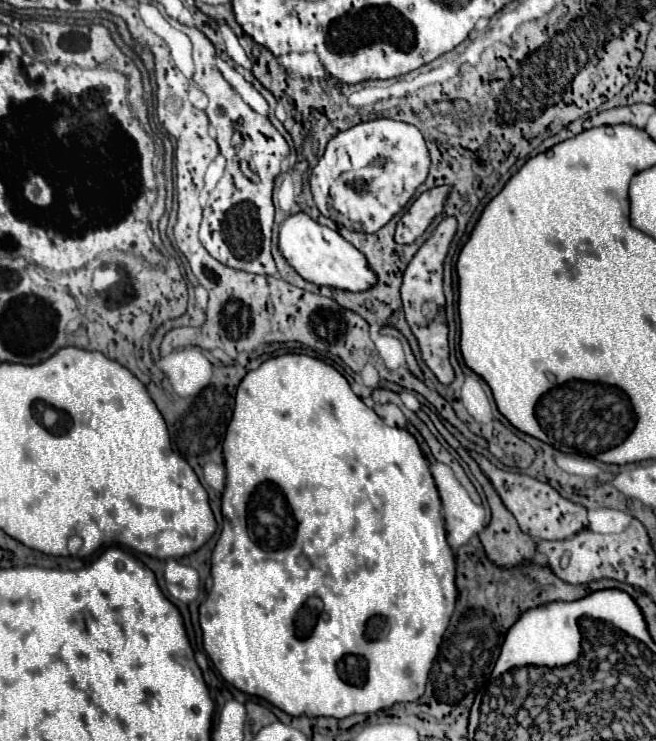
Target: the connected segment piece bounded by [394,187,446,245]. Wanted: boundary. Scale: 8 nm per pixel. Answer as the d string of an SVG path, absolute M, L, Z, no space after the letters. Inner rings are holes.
M436 187L430 191L424 191L410 209L402 215L402 219L396 225L394 241L400 245L414 243L430 225L430 221L442 213L446 199L446 187Z

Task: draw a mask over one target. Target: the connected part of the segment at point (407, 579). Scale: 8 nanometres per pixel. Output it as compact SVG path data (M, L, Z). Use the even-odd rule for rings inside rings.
M288 353L288 355L280 355L280 357L274 357L274 359L268 359L264 361L258 369L250 371L240 387L238 387L238 393L236 393L236 407L234 407L234 415L232 415L232 421L228 423L228 431L226 431L226 439L224 439L224 465L226 465L226 489L222 493L222 517L224 517L224 525L222 525L222 533L220 533L220 539L212 551L212 589L208 593L208 597L204 599L204 603L200 605L198 613L198 621L200 621L200 629L202 629L202 645L204 645L204 651L208 653L208 657L212 659L214 667L220 671L222 679L230 685L234 685L236 689L240 689L242 693L248 693L248 695L254 695L254 697L262 697L266 699L268 703L272 703L274 707L282 709L284 713L292 715L292 717L300 717L300 715L306 715L306 717L334 717L334 719L344 719L344 717L350 717L350 715L356 715L356 713L376 713L384 707L392 707L394 703L410 703L410 701L416 701L422 697L424 693L424 685L428 681L428 673L432 669L432 663L436 659L436 653L438 653L438 647L442 643L442 635L450 623L450 617L452 617L452 611L454 611L454 603L456 603L456 597L458 597L458 589L456 589L456 563L454 563L454 553L452 549L448 547L446 543L446 531L444 531L444 519L442 519L442 505L440 505L440 497L438 497L438 491L436 491L436 485L434 485L434 479L430 475L430 469L428 469L428 463L426 459L422 457L422 451L416 443L416 439L406 431L406 429L398 429L398 427L388 427L376 413L374 409L366 407L362 403L360 397L354 395L354 391L350 389L348 381L330 365L314 359L314 357L308 357L308 355L294 355L294 353ZM310 597L318 597L322 599L324 603L324 609L318 617L318 623L312 631L310 637L306 639L298 639L296 637L296 631L294 631L294 615L304 607L304 603L310 599ZM372 617L384 617L388 621L388 625L384 625L384 633L376 633L376 627L370 627L370 619ZM344 655L362 655L366 661L368 661L368 679L362 687L362 691L342 691L342 679L338 677L336 673L336 661Z

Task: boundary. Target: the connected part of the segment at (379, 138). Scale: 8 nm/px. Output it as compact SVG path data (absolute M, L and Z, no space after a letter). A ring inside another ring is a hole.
M374 119L330 139L324 157L312 169L310 189L324 217L352 231L376 233L410 201L410 195L426 181L428 169L430 155L414 125ZM354 183L360 183L360 187L354 187Z

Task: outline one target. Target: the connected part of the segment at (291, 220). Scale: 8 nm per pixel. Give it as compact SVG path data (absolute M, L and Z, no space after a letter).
M304 211L288 215L282 221L278 233L278 249L282 257L288 261L288 265L294 267L296 273L310 283L336 287L344 291L366 291L376 283L376 275L370 271L366 257L354 245L342 239L334 229L316 223Z

